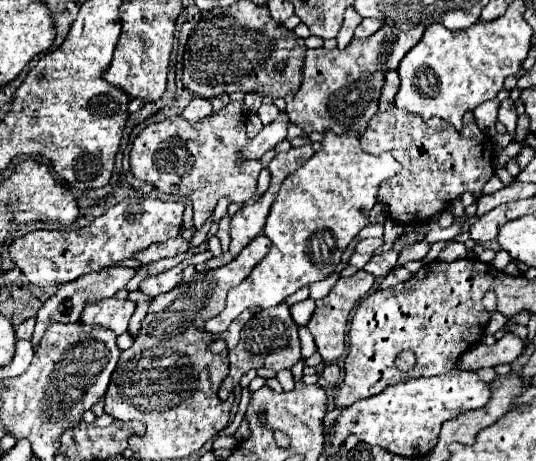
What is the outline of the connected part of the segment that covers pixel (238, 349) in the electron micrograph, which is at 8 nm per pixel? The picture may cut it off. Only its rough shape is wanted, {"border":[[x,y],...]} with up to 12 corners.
{"border":[[287,304],[257,312],[229,350],[227,400],[251,368],[289,370],[301,360]]}

